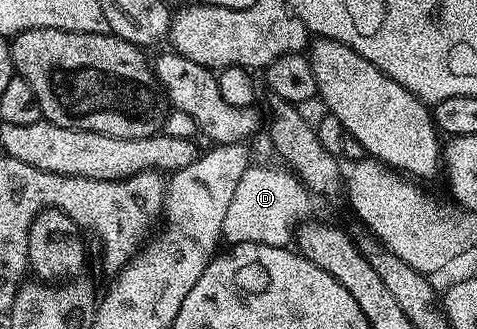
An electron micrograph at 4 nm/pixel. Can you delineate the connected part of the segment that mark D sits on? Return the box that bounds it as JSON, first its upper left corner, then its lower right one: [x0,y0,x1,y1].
[222,164,312,248]

